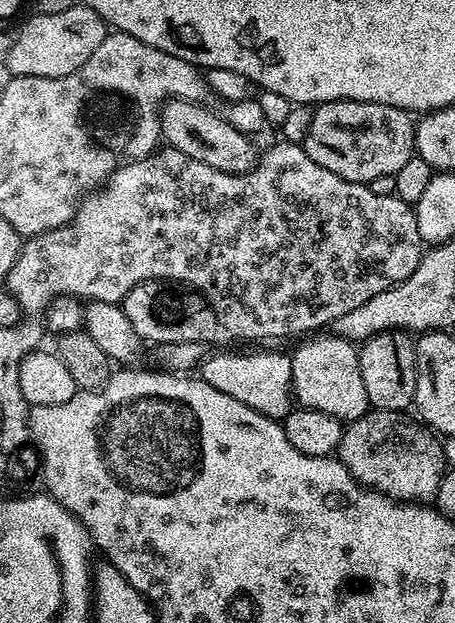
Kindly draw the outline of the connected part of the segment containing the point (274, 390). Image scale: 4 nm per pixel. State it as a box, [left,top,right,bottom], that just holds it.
[199,349,295,420]

